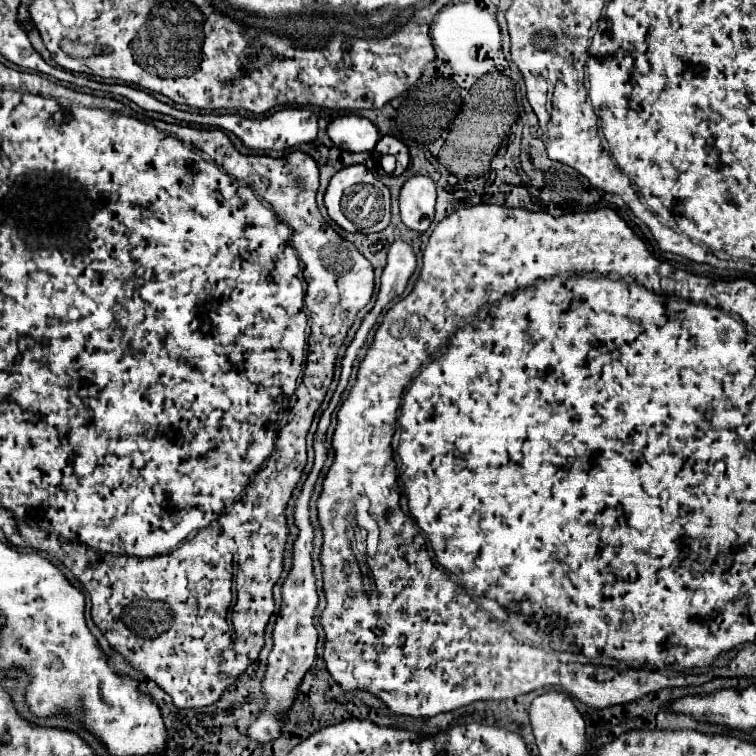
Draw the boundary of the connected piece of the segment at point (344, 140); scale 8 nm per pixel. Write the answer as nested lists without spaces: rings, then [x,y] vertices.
[[[346,114],[330,122],[328,136],[332,142],[348,152],[372,152],[380,140],[380,130],[374,122],[362,116]]]

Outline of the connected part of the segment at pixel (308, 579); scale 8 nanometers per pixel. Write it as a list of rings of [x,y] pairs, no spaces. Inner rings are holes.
[[[316,462],[316,468],[308,474],[308,480],[304,482],[302,494],[296,500],[294,508],[294,518],[298,526],[298,538],[294,542],[294,564],[292,570],[282,586],[282,616],[278,616],[272,638],[274,638],[274,648],[268,656],[268,670],[264,676],[262,690],[268,698],[268,704],[262,708],[262,714],[258,720],[248,728],[248,736],[256,742],[270,742],[280,736],[280,724],[282,724],[282,714],[292,706],[292,700],[296,698],[298,684],[302,682],[302,676],[310,670],[314,656],[316,656],[316,644],[318,644],[318,630],[314,626],[314,612],[318,606],[318,592],[316,592],[316,578],[314,578],[314,566],[312,566],[312,542],[314,542],[314,526],[310,522],[310,496],[314,490],[314,484],[318,480],[318,474],[322,470],[324,462]]]

